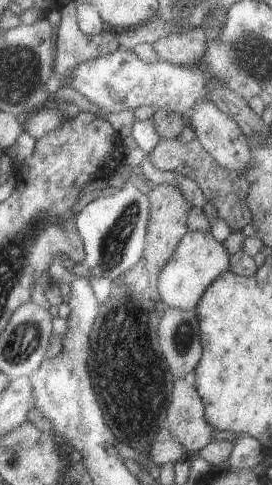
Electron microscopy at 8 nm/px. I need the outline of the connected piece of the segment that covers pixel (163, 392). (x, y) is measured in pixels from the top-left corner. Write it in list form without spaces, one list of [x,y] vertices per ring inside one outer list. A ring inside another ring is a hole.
[[[156,184],[147,194],[152,214],[145,255],[132,270],[112,281],[109,296],[100,303],[91,333],[92,353],[88,367],[104,417],[117,440],[129,444],[151,460],[148,456],[150,445],[168,422],[176,380],[160,345],[161,321],[169,307],[160,295],[158,283],[162,269],[177,253],[182,238],[190,231],[189,217],[194,205],[178,186]]]

